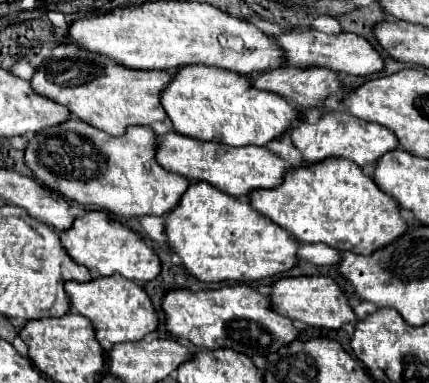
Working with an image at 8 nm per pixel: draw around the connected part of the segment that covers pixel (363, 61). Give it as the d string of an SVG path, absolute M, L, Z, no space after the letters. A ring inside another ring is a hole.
M298 29L298 31L290 31L282 37L276 37L276 41L286 53L286 63L292 67L302 67L302 69L324 67L324 69L342 71L342 73L356 75L356 77L372 77L384 69L382 55L364 37L358 37L354 33L328 35L328 33L320 33L316 29L312 29L312 31Z

